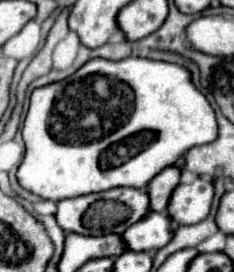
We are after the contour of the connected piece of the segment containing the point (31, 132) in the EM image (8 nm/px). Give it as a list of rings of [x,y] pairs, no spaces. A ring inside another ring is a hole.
[[[94,58],[90,62],[86,62],[76,74],[72,74],[70,78],[62,80],[62,82],[54,82],[42,88],[36,88],[32,92],[30,98],[30,110],[28,116],[24,120],[24,128],[22,128],[22,138],[26,142],[26,156],[18,168],[18,182],[24,190],[46,198],[46,200],[64,200],[64,198],[74,198],[74,196],[84,196],[84,194],[92,194],[92,192],[104,192],[116,186],[132,186],[132,188],[146,188],[148,182],[162,172],[168,166],[174,166],[176,160],[180,156],[184,156],[190,148],[194,146],[202,146],[202,144],[210,144],[218,138],[218,122],[216,122],[216,114],[210,106],[210,102],[206,100],[206,96],[192,84],[192,76],[190,70],[178,64],[170,64],[170,62],[156,62],[156,60],[148,60],[148,58],[124,58],[124,60],[106,60],[106,58]]]

